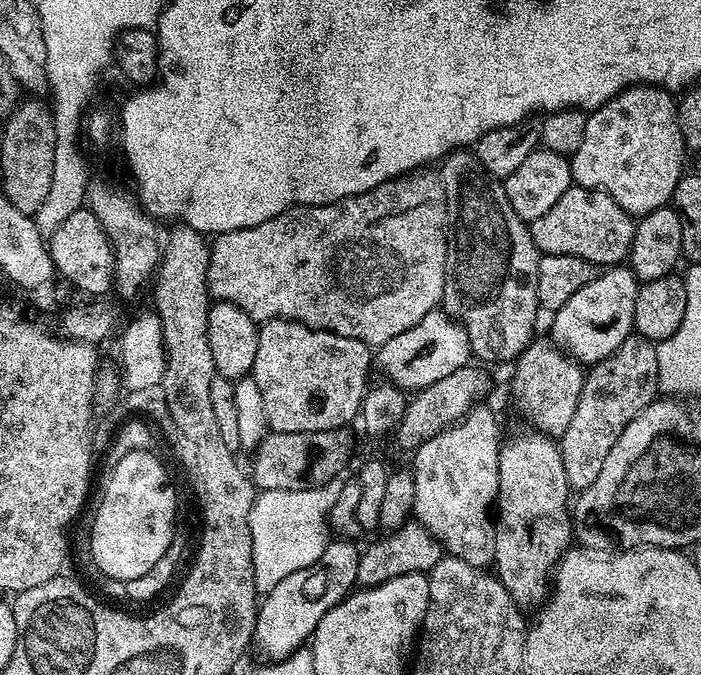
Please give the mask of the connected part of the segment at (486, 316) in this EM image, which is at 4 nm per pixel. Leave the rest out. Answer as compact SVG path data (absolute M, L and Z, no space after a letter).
M468 150L449 152L443 157L443 164L444 169L439 169L438 175L444 183L450 225L443 311L464 327L472 356L477 361L515 361L534 339L532 331L536 328L536 312L540 308L536 287L542 253L534 246L529 225L514 214L514 206L510 206L510 198L506 198L503 183L483 168L475 154Z

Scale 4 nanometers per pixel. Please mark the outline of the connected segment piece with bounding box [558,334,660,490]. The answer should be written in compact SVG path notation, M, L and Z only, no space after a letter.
M639 334L627 336L618 350L587 369L574 419L566 426L566 434L558 438L569 489L586 489L598 478L602 462L606 462L606 454L610 454L610 446L618 442L618 434L626 430L628 423L647 404L657 399L659 392L656 344Z

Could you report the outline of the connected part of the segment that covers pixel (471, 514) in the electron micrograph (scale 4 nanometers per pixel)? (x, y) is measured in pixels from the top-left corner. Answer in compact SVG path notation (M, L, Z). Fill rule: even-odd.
M477 406L445 432L422 442L410 465L414 480L415 519L449 556L462 558L470 566L487 569L494 561L493 508L498 494L500 424L485 406Z

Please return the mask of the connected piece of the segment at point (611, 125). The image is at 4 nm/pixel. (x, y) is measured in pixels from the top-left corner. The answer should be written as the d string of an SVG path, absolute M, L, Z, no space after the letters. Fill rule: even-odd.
M637 86L626 88L612 100L608 100L588 116L586 134L582 137L582 146L570 158L573 181L581 188L600 188L624 212L634 218L650 214L665 207L671 201L680 177L685 175L684 139L676 117L677 101L672 100L673 93L655 86Z

